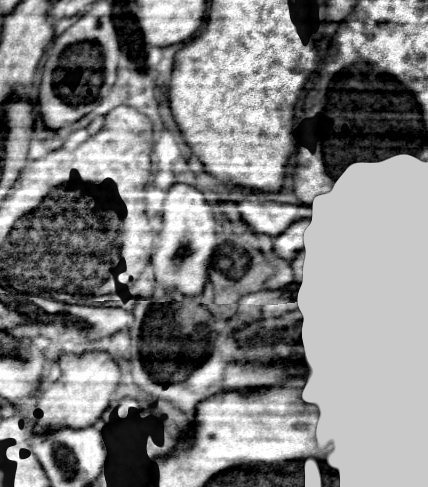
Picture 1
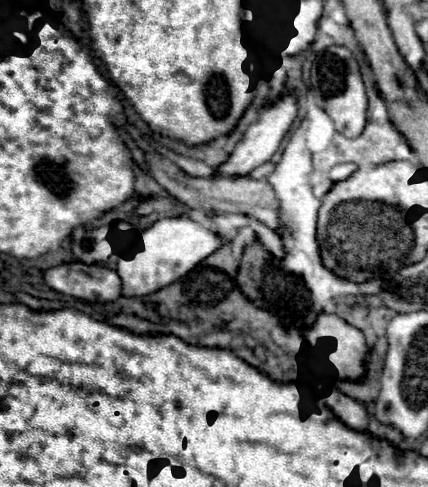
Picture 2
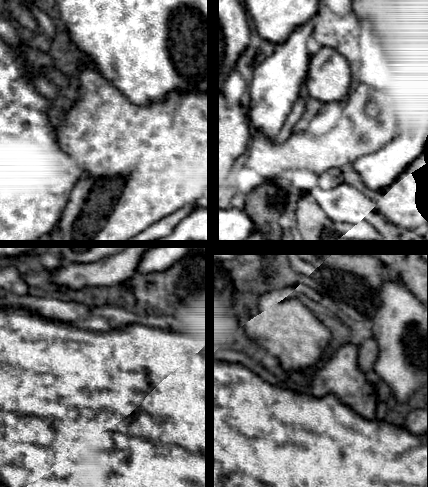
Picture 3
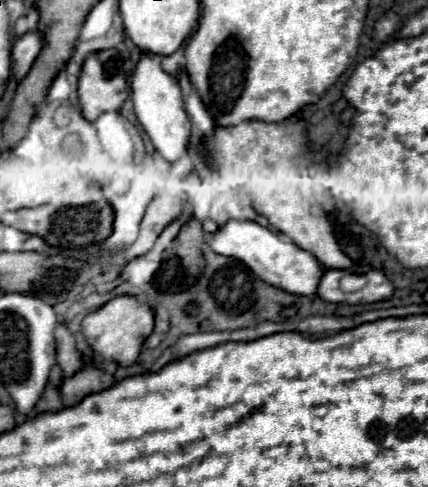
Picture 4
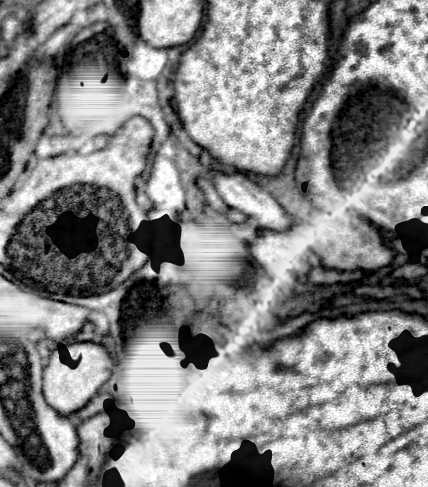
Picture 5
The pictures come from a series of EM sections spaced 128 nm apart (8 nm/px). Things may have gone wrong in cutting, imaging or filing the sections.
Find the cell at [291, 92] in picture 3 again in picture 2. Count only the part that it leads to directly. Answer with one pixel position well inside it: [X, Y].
[260, 143]

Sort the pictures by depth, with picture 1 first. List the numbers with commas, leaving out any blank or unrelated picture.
1, 5, 2, 4, 3

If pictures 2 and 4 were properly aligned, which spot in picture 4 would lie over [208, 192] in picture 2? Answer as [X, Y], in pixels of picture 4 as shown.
[243, 196]

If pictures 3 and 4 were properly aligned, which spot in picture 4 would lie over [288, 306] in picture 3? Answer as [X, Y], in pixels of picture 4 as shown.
[135, 288]

